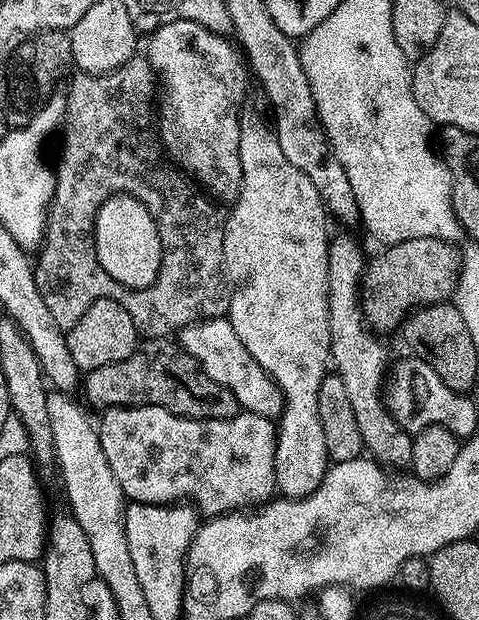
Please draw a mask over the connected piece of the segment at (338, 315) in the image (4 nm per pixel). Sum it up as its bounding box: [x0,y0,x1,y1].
[327,232,412,470]

